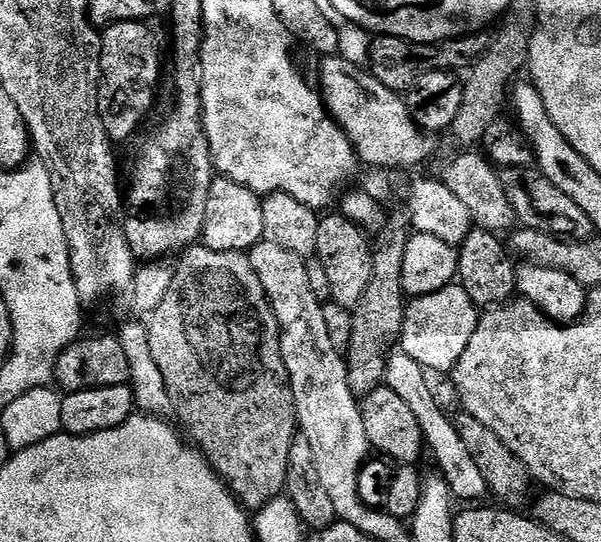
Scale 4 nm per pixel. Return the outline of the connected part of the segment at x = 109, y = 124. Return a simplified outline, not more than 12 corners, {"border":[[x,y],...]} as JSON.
{"border":[[147,25],[101,36],[97,109],[113,142],[136,134],[161,60]]}

